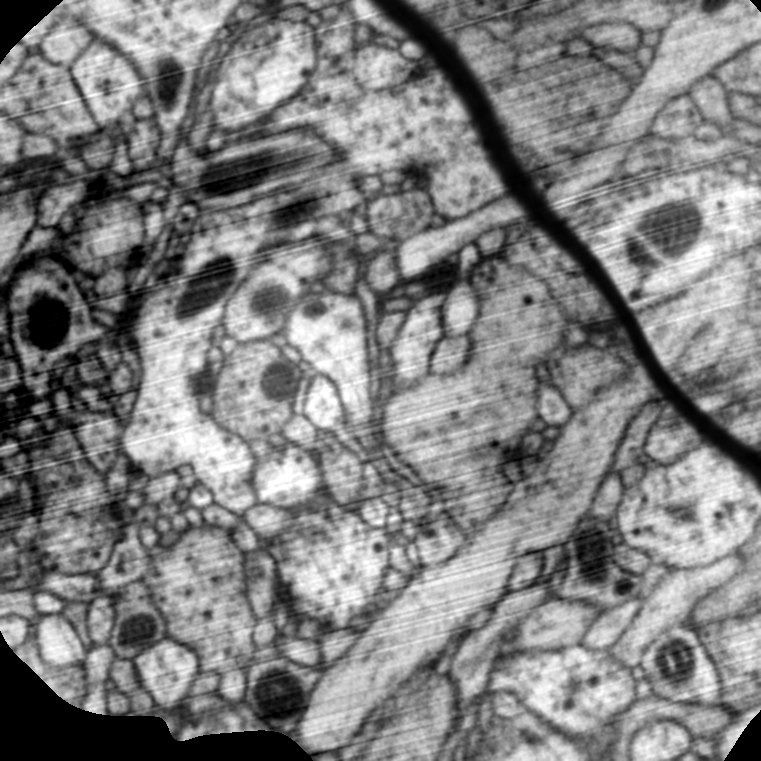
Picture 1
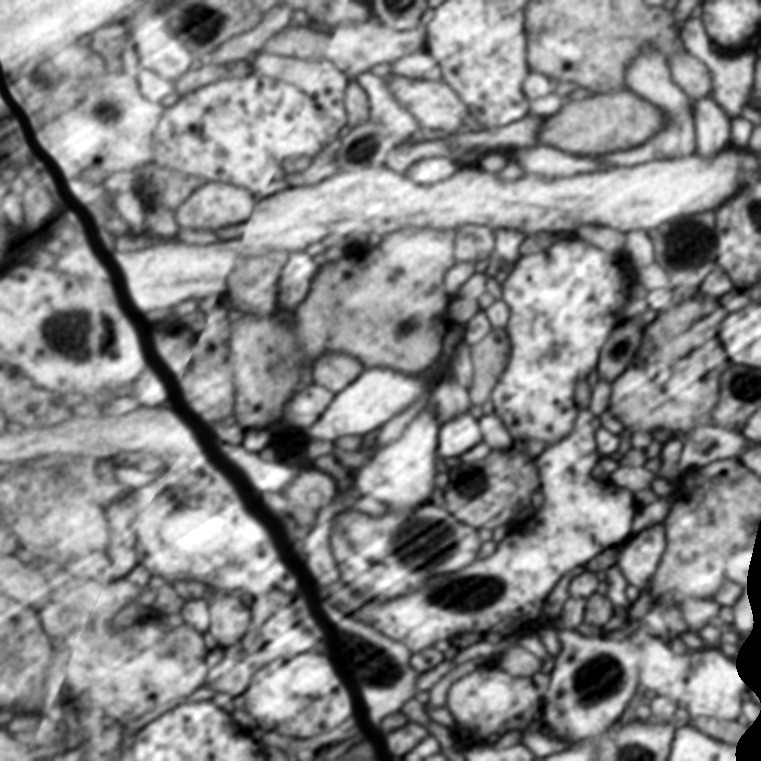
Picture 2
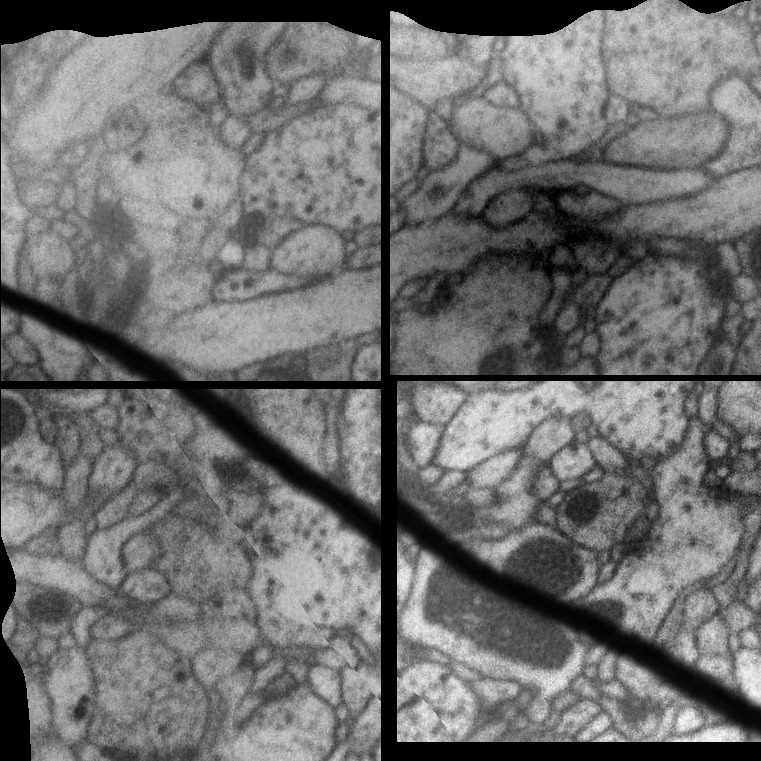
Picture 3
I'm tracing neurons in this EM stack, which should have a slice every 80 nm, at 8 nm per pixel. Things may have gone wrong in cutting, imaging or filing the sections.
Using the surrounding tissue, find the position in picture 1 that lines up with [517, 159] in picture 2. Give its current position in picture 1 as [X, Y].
[464, 638]

